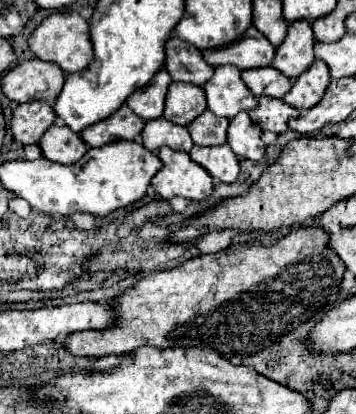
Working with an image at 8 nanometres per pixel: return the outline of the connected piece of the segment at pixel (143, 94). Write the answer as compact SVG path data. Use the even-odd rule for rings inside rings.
M162 68L156 78L152 78L152 82L142 88L136 90L126 104L130 106L130 110L134 114L138 114L142 120L150 122L154 118L160 118L164 114L164 102L166 102L166 94L168 94L168 86L172 84L170 74Z

